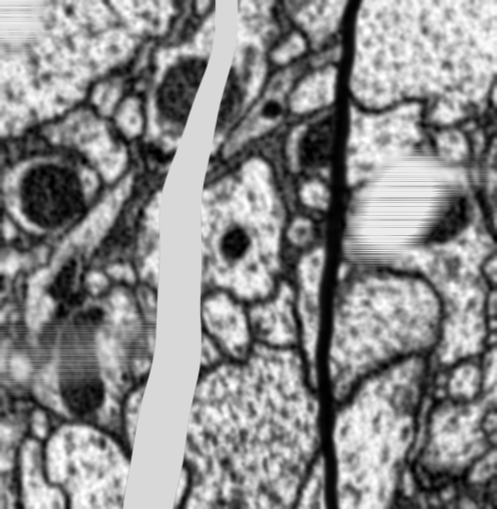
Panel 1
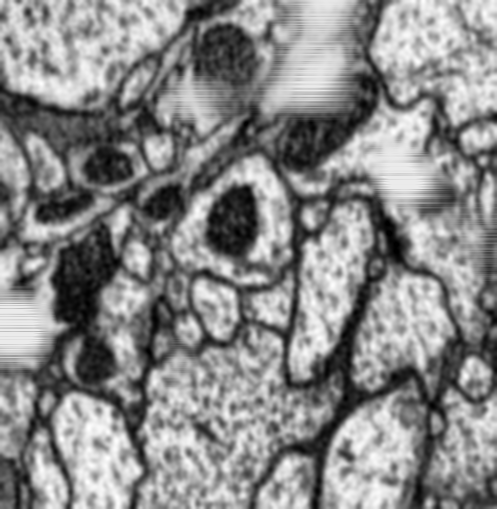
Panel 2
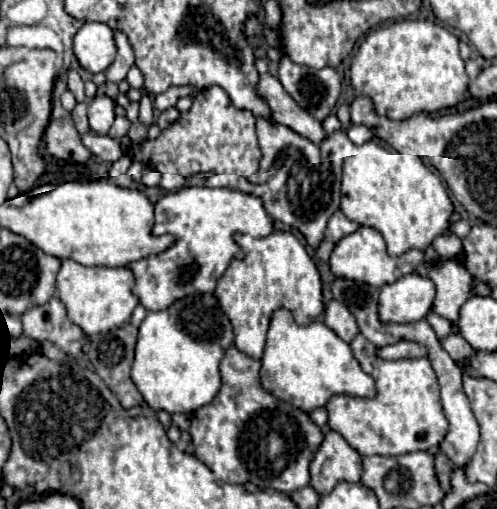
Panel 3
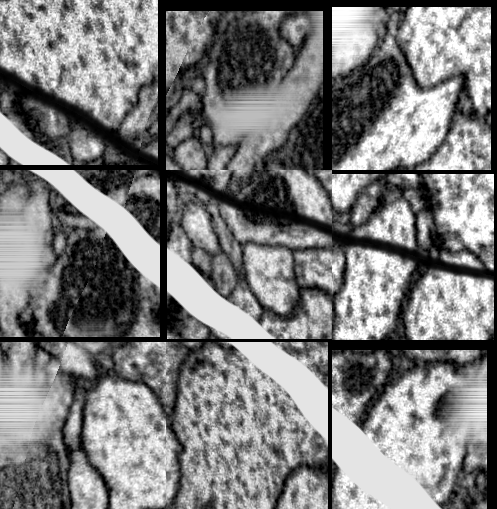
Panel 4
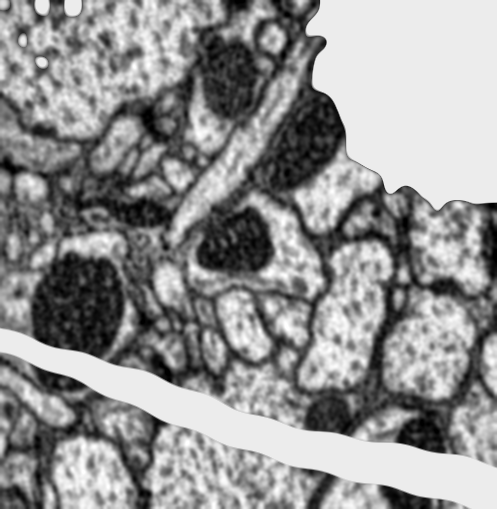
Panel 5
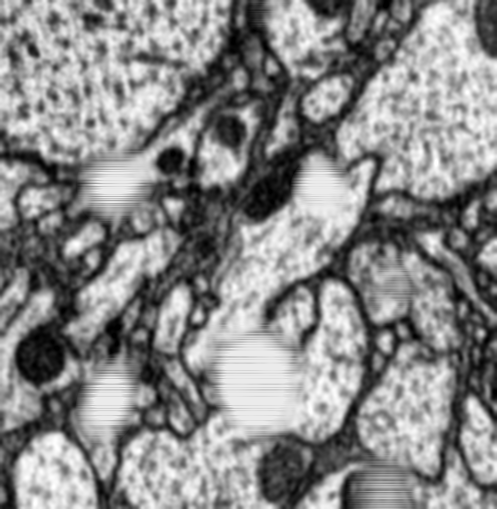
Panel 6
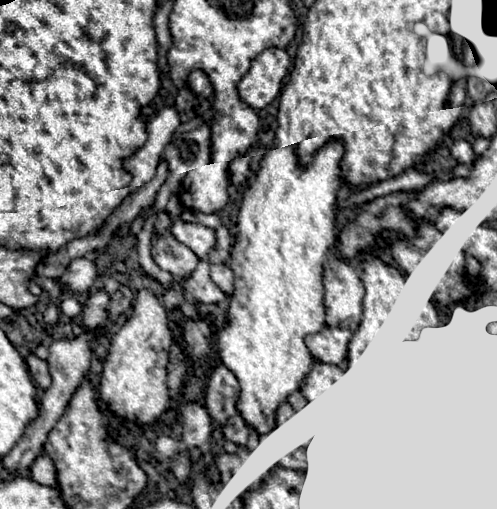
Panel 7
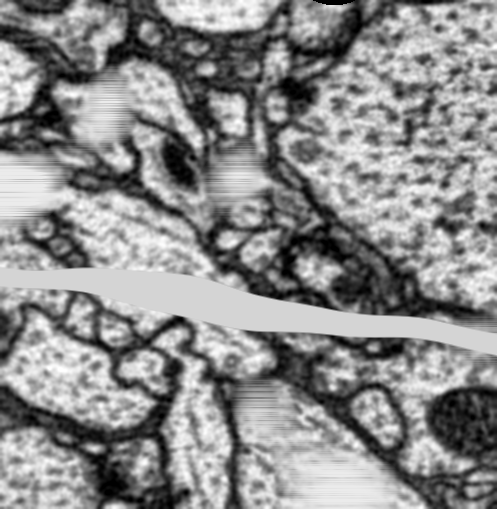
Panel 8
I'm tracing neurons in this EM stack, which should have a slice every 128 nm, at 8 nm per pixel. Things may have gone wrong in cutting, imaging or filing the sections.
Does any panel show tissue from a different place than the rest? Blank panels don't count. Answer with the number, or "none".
3

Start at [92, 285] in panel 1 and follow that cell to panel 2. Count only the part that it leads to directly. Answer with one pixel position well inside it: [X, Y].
[137, 257]

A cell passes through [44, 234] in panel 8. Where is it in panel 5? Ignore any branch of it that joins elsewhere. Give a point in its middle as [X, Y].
[216, 351]

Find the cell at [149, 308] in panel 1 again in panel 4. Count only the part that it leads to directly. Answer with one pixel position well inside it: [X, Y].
[224, 279]

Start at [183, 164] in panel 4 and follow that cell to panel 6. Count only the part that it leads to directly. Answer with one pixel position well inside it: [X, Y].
[174, 205]

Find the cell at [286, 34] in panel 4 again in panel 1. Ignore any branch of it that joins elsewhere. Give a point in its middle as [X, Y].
[293, 47]

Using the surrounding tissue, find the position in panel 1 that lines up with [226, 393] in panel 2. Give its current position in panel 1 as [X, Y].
[252, 422]

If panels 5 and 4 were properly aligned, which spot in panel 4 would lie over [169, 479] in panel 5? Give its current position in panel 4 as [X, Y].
[198, 427]

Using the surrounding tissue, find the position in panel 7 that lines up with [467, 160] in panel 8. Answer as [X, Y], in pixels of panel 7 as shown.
[36, 102]

